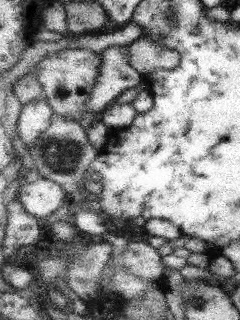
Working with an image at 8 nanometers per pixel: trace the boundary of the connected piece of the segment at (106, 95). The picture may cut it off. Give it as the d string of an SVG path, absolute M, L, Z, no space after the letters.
M111 46L101 53L100 76L87 104L93 113L101 115L124 90L144 82L144 76L131 65L130 47Z

